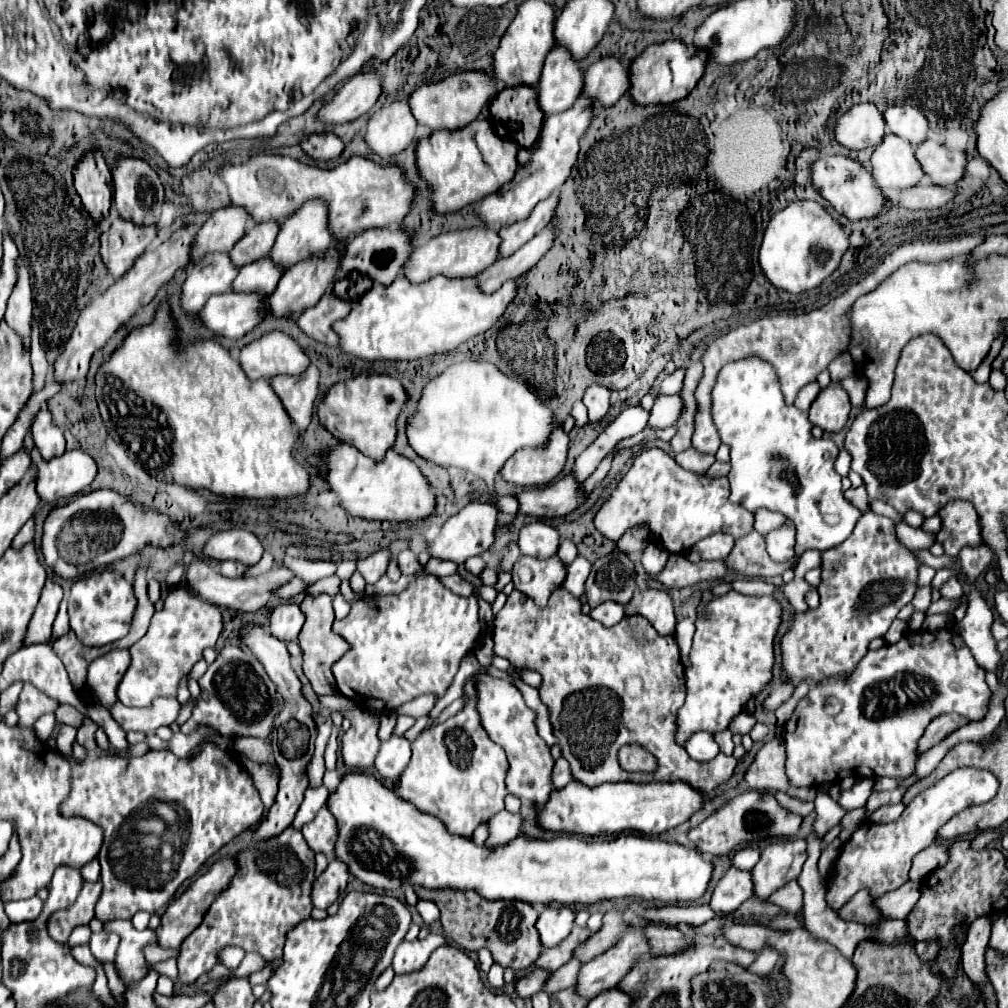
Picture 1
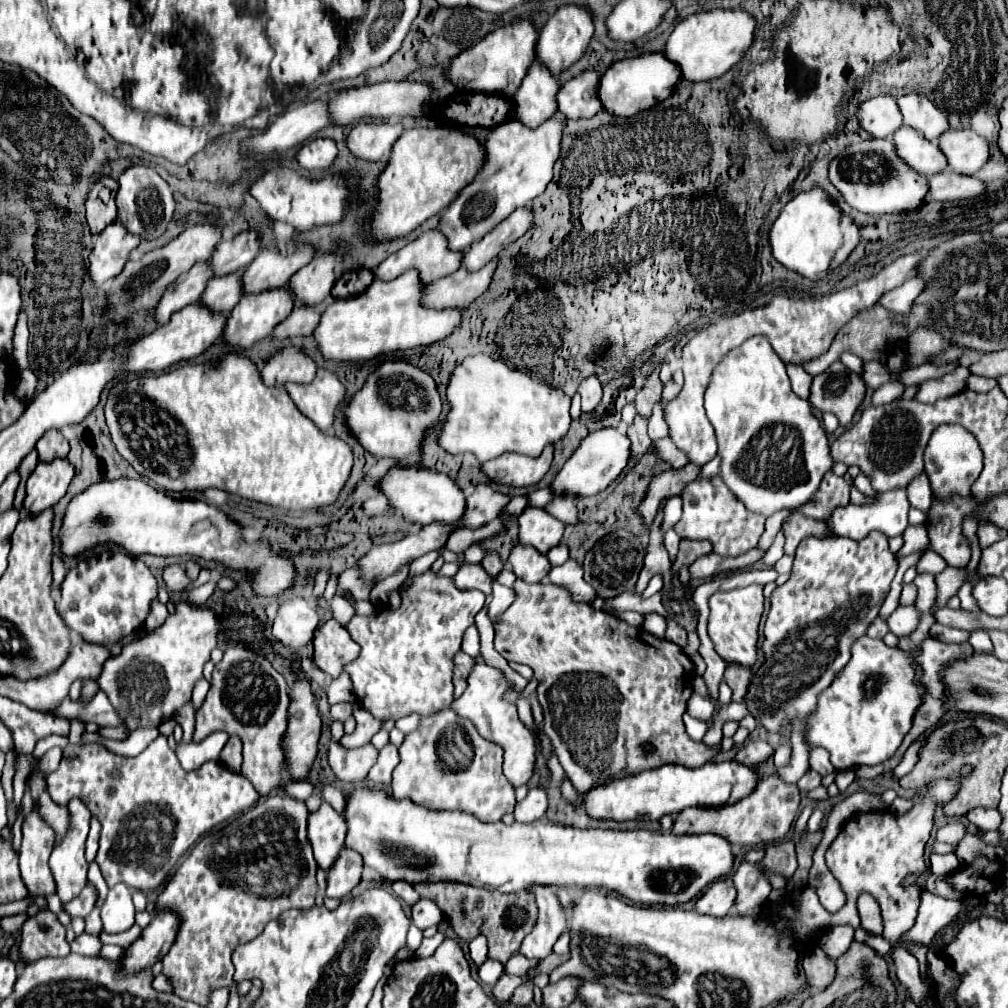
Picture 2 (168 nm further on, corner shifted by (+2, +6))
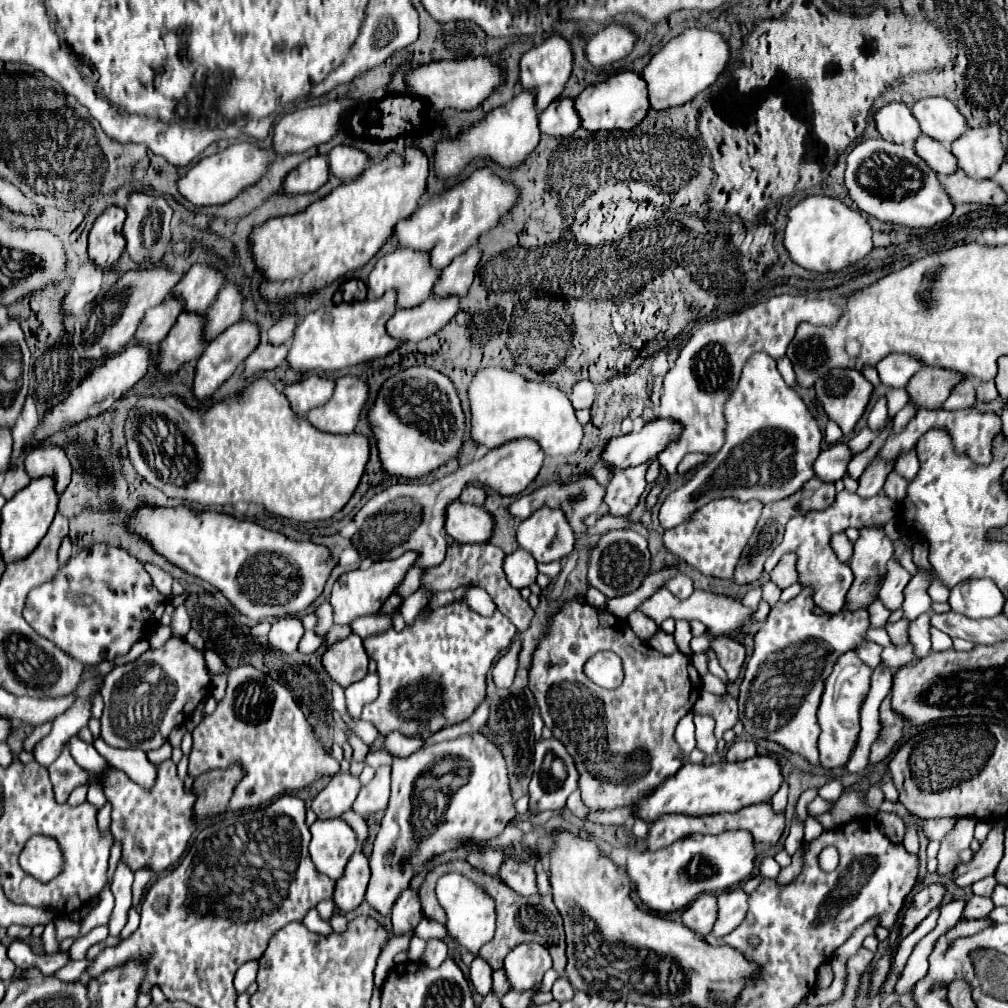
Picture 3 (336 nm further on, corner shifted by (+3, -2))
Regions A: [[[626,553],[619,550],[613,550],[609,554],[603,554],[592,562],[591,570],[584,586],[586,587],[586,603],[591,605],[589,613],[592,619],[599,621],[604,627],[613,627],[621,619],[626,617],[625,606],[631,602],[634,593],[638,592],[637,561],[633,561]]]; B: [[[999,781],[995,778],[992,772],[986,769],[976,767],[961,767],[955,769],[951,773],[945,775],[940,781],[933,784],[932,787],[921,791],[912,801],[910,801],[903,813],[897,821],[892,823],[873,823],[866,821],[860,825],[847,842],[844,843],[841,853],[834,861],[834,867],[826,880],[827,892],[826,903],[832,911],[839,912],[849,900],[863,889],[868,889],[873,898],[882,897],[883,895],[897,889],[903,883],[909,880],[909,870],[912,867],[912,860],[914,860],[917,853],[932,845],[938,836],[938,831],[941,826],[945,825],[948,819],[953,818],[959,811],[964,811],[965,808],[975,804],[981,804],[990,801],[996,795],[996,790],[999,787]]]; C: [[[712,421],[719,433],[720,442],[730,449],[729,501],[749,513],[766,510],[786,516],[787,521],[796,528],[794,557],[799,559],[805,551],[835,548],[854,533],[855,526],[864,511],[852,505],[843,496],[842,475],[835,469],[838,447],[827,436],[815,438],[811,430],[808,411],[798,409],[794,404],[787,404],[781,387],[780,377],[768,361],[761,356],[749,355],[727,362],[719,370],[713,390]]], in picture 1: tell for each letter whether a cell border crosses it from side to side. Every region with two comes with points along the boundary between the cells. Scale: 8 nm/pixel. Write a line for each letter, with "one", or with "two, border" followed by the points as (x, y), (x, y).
A: two, border (624, 606), (619, 602), (607, 599), (592, 607)
B: one
C: one

